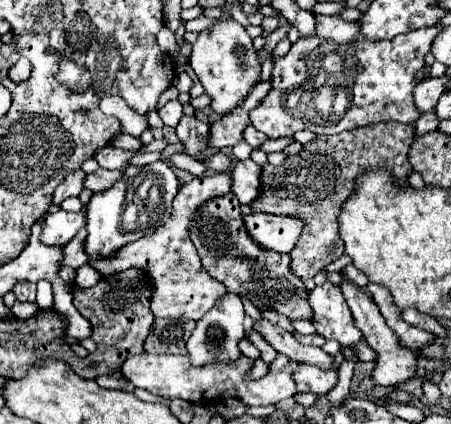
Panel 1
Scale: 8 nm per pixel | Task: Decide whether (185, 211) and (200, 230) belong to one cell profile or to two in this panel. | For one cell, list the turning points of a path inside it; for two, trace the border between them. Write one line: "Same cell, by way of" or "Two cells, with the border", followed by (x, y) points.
Two cells, with the border (206, 270), (202, 266), (194, 243), (191, 241), (190, 226), (193, 219), (197, 217), (197, 213), (208, 202), (213, 201), (214, 198), (224, 196)

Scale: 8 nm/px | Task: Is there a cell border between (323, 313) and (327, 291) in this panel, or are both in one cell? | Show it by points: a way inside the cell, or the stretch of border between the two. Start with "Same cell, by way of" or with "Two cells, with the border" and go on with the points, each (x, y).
Same cell, by way of (321, 301)

